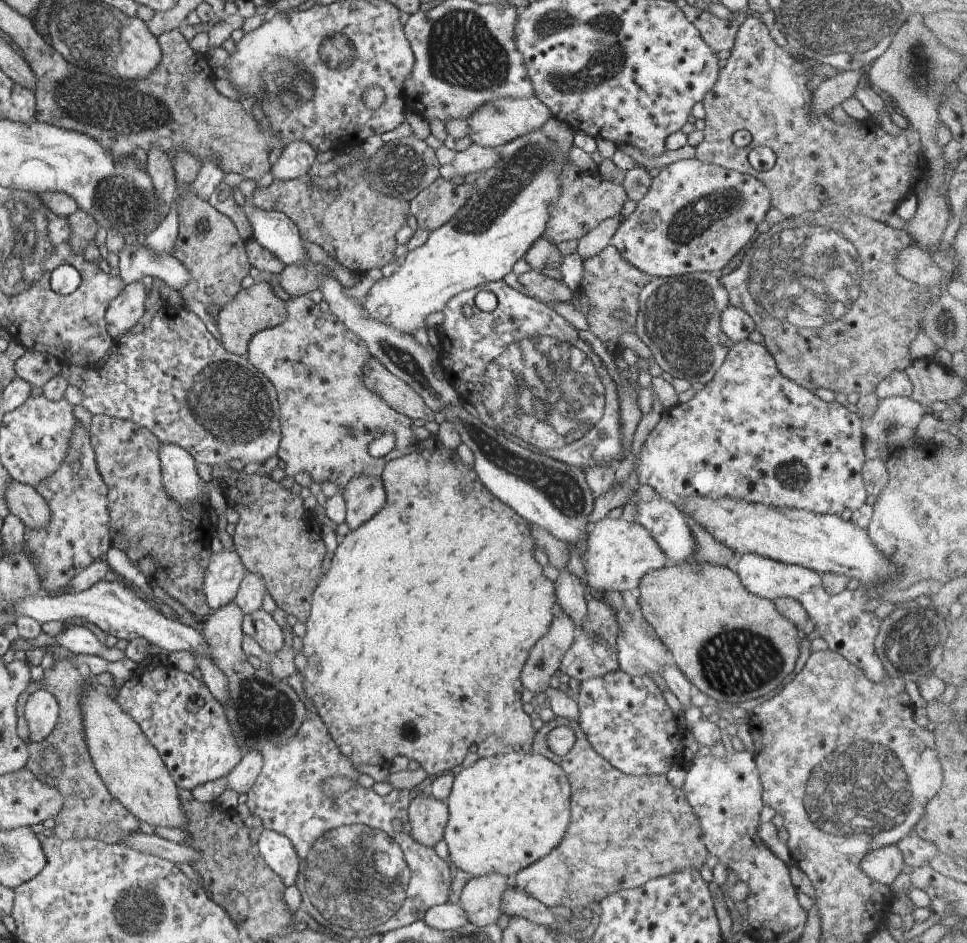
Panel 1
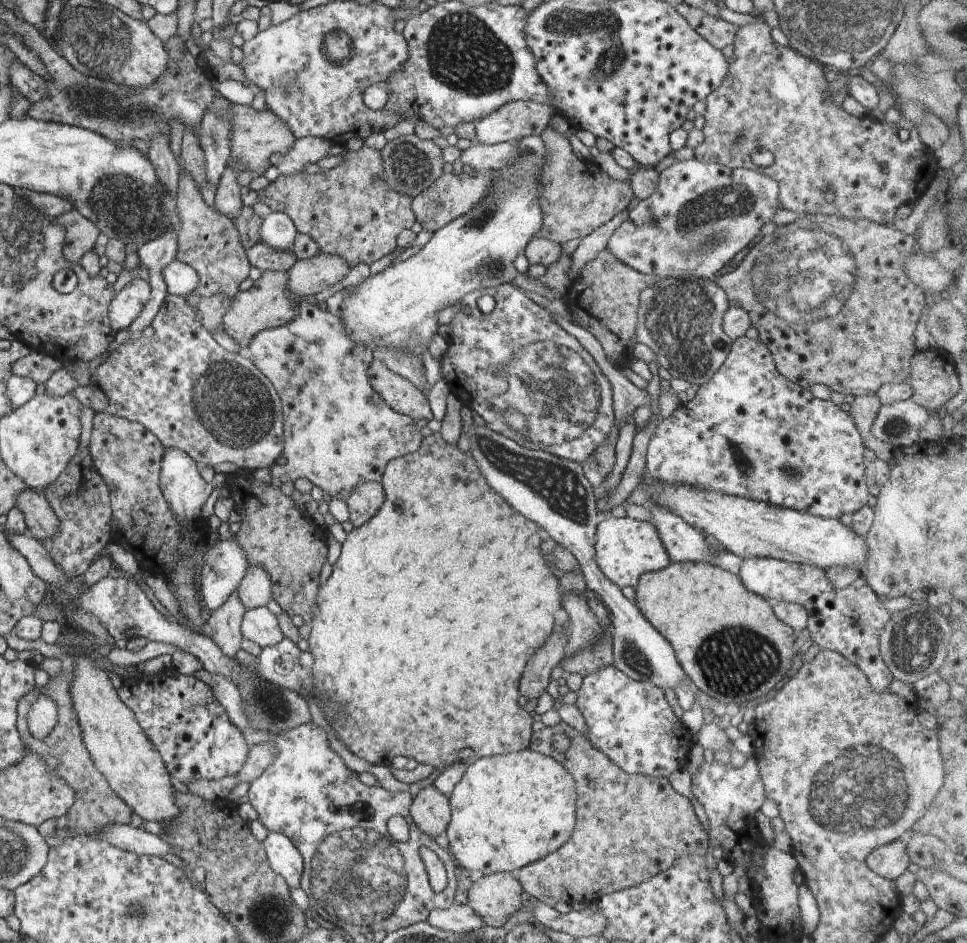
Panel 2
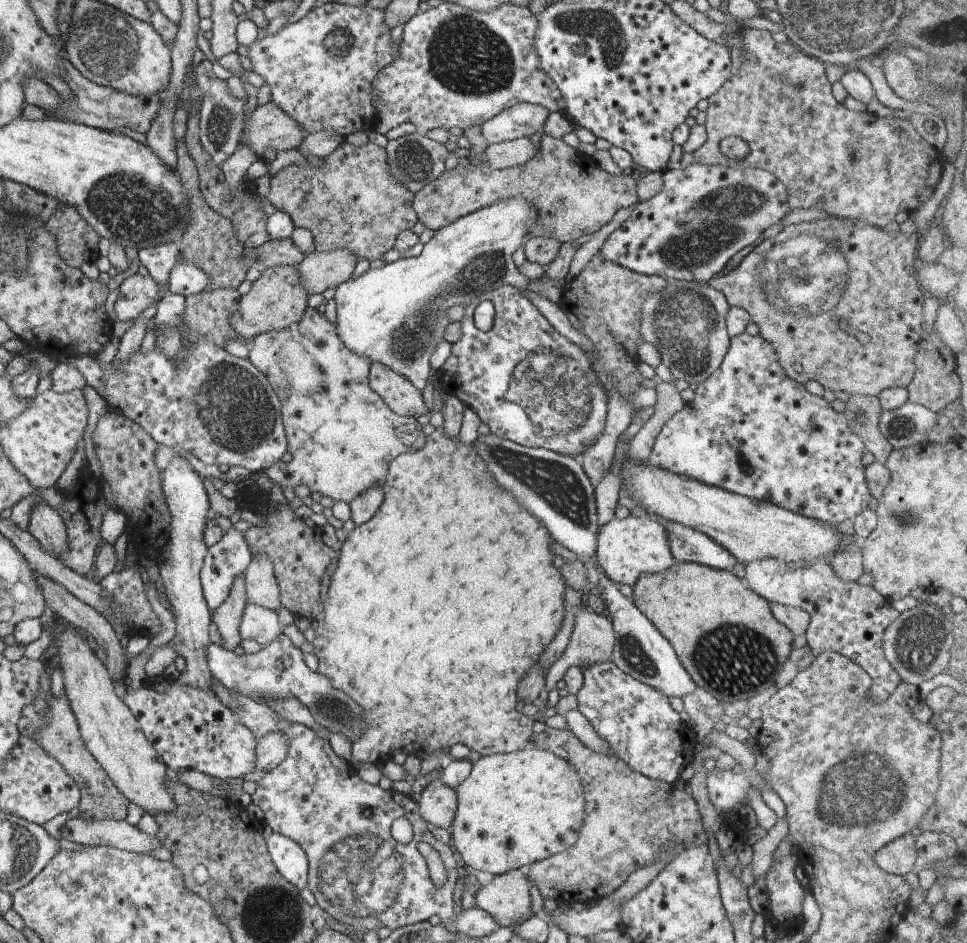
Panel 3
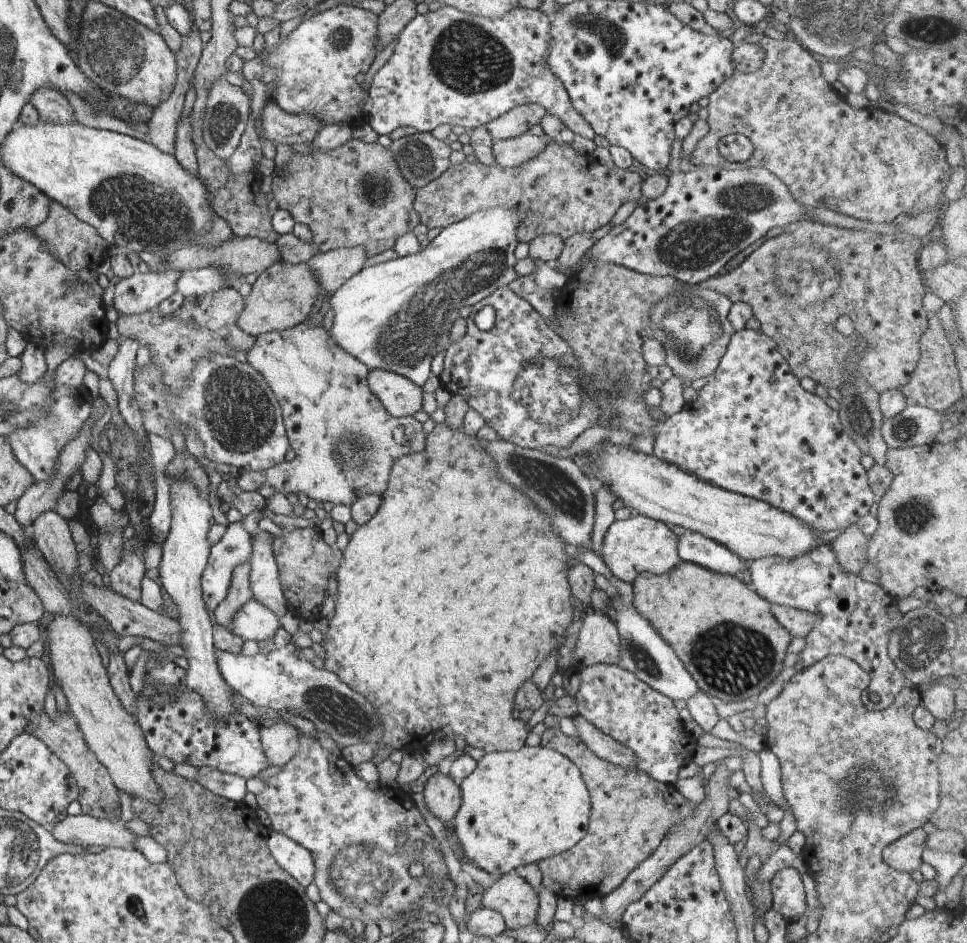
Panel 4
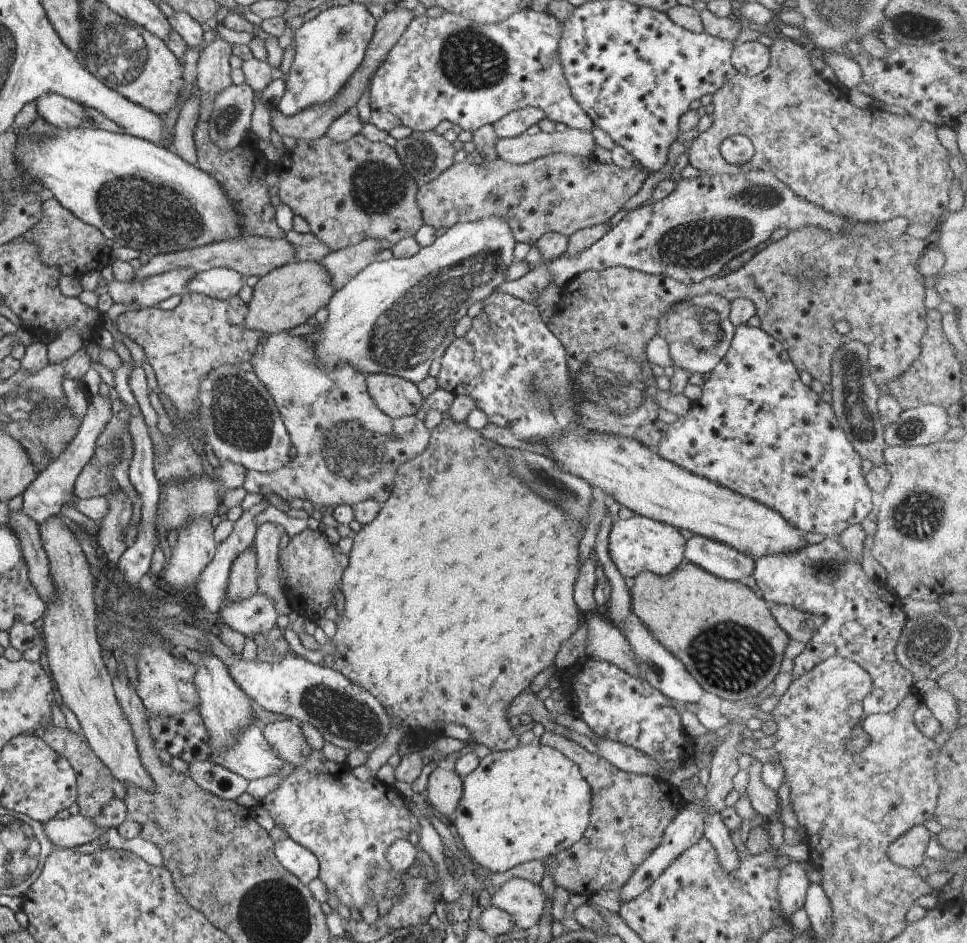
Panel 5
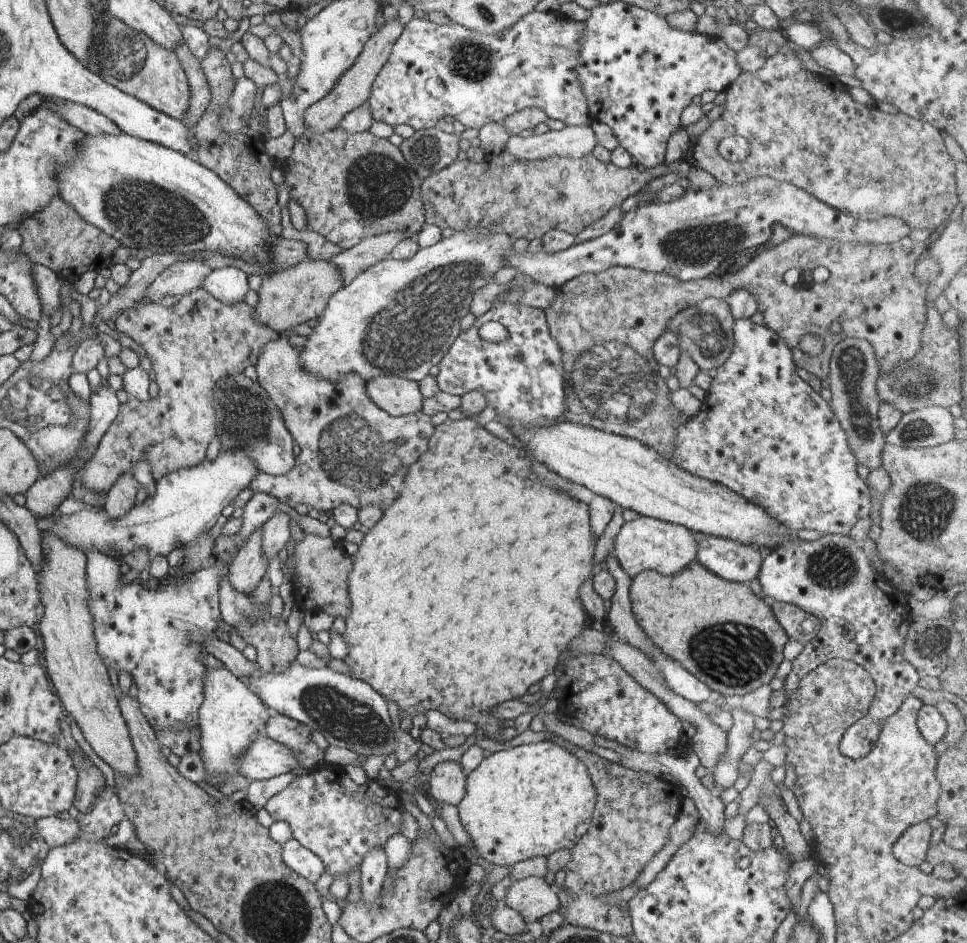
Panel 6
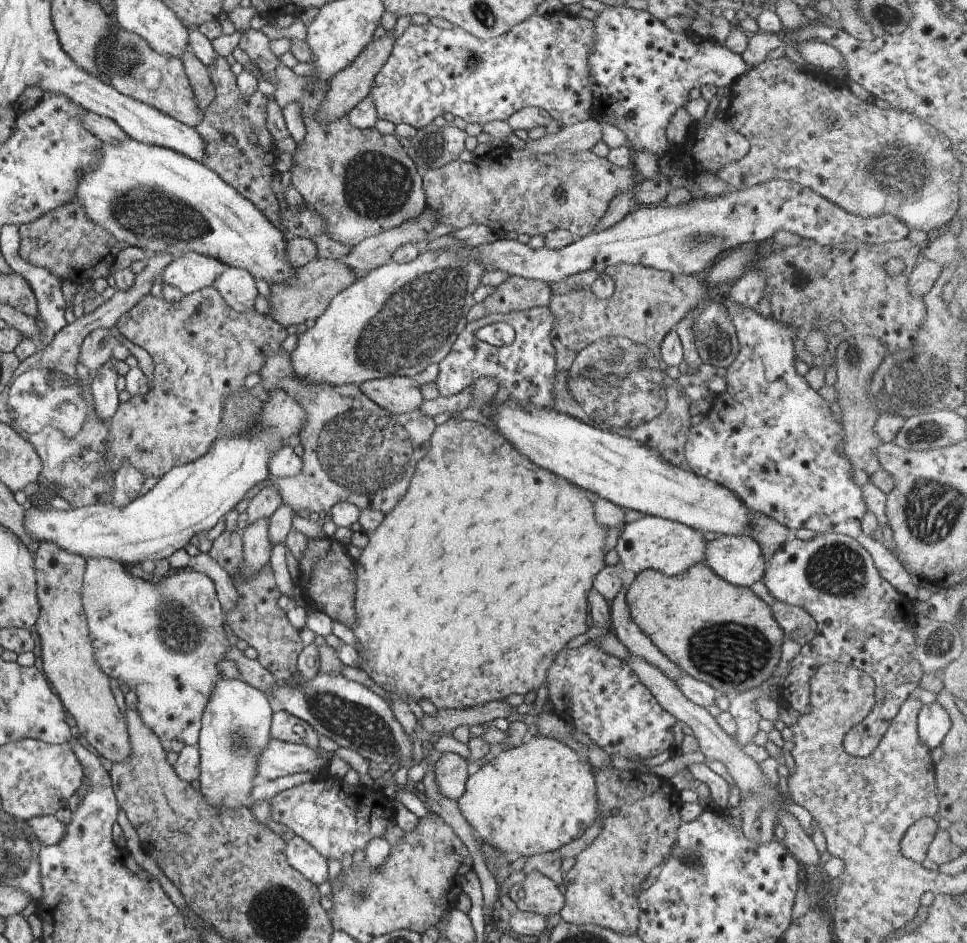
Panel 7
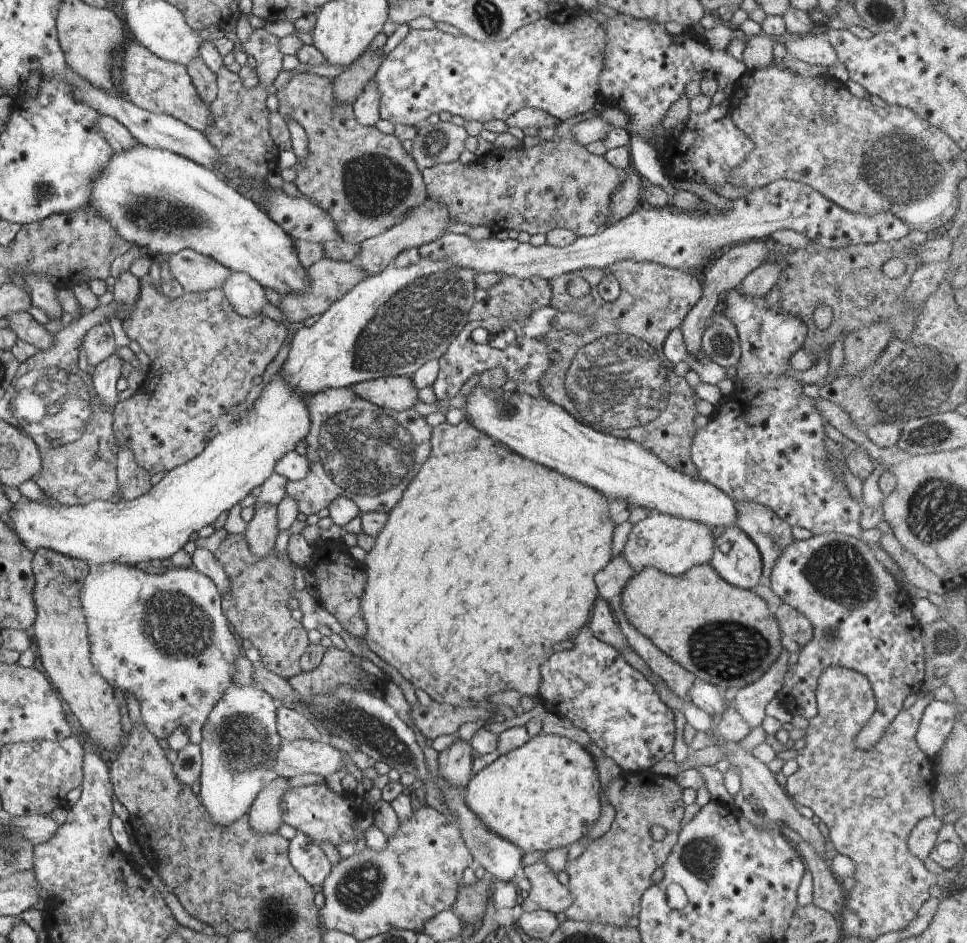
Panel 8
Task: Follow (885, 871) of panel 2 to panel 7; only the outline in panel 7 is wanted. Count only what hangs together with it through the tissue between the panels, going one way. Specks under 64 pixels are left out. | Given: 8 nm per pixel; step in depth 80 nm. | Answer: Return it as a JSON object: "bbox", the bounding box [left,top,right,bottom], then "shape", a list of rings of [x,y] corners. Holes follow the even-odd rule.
{"bbox":[901,817,938,863],"shape":[[[926,817],[915,822],[901,840],[901,853],[906,858],[921,863],[926,858],[926,852],[937,831],[938,823],[933,817]]]}

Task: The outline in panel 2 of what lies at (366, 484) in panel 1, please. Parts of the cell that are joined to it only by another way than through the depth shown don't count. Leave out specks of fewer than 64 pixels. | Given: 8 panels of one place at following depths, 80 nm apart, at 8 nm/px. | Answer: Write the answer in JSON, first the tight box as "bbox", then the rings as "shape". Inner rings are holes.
{"bbox":[347,482,385,528],"shape":[[[363,482],[355,487],[347,500],[349,521],[354,528],[368,522],[384,504],[385,490],[382,483]]]}

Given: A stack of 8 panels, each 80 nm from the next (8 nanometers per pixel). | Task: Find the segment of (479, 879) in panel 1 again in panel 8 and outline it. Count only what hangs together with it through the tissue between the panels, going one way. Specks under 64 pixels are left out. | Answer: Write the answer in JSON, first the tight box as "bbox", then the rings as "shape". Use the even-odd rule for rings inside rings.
{"bbox":[521,861,574,914],"shape":[[[539,861],[522,868],[522,871],[531,882],[530,891],[524,894],[521,904],[524,911],[547,910],[558,914],[570,908],[574,896],[570,894],[568,886],[558,881],[557,874],[548,864]]]}

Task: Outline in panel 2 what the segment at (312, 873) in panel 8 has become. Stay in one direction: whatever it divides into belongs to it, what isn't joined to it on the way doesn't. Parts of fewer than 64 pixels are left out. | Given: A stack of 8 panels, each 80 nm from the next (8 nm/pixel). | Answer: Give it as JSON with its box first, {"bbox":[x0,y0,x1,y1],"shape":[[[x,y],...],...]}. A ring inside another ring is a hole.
{"bbox":[261,833,303,887],"shape":[[[268,833],[261,842],[270,866],[280,875],[289,887],[301,886],[303,856],[298,847],[282,833]]]}

